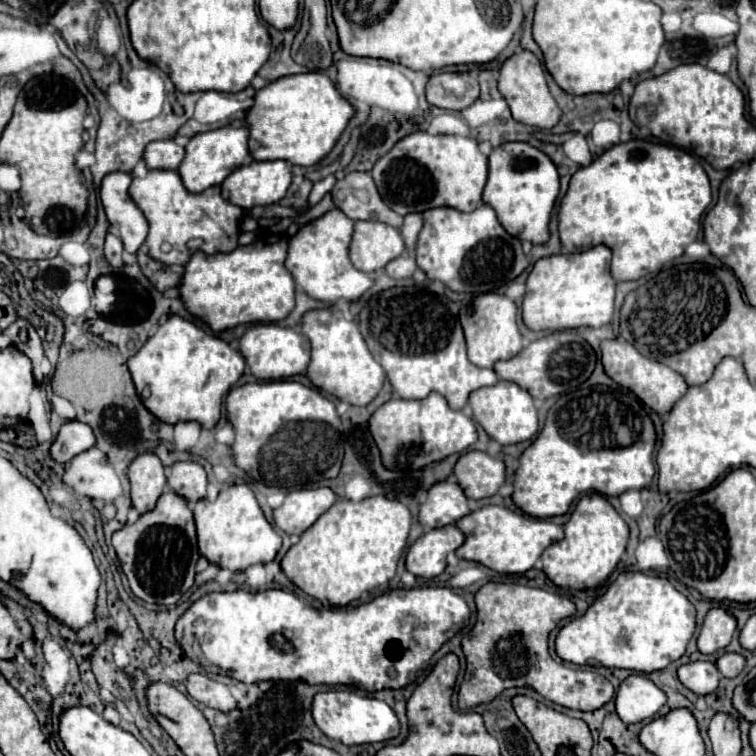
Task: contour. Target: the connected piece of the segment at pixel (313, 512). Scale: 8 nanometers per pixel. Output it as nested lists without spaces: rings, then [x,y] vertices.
[[[315,487],[315,489],[297,489],[287,495],[281,507],[273,511],[273,519],[279,529],[285,533],[301,535],[309,529],[333,503],[337,495],[329,487]]]

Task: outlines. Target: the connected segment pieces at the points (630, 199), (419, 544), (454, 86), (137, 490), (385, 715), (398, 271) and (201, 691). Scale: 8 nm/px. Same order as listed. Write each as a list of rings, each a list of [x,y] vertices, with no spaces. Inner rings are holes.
[[[643,139],[619,143],[571,177],[569,189],[559,207],[561,243],[569,253],[577,253],[599,243],[607,245],[613,251],[611,275],[615,281],[635,281],[649,273],[659,273],[665,263],[681,257],[687,245],[697,241],[701,217],[711,205],[711,199],[713,195],[707,173],[687,151]]]
[[[445,525],[419,537],[407,551],[407,571],[417,577],[433,579],[447,567],[447,553],[459,549],[465,535],[457,525]]]
[[[439,73],[427,83],[427,101],[441,109],[463,111],[479,97],[479,83],[473,73]]]
[[[143,453],[129,465],[127,477],[131,481],[131,501],[139,513],[147,513],[155,507],[163,489],[167,487],[165,467],[155,453]]]
[[[323,691],[313,697],[311,707],[315,725],[329,737],[337,739],[343,745],[361,745],[361,743],[375,743],[387,741],[399,735],[399,721],[395,711],[375,697],[365,697],[355,691]]]
[[[397,257],[385,267],[387,275],[393,279],[409,279],[415,273],[415,269],[417,269],[415,259],[405,259],[405,257]]]
[[[191,673],[185,681],[185,687],[187,687],[187,693],[195,701],[205,703],[207,707],[213,707],[213,709],[219,709],[219,711],[231,711],[237,705],[229,687],[225,683],[209,679],[207,675]]]

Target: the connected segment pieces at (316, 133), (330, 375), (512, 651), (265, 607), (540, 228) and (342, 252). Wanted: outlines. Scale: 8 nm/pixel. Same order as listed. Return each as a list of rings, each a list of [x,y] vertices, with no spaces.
[[[309,71],[281,77],[257,91],[255,105],[247,113],[251,157],[257,161],[285,159],[303,167],[315,165],[331,153],[353,117],[355,107],[337,91],[325,73]]]
[[[317,309],[305,313],[301,333],[311,341],[311,363],[307,367],[307,377],[315,387],[351,405],[367,405],[377,397],[377,393],[383,389],[385,373],[367,349],[355,321],[347,321],[339,311]]]
[[[485,583],[475,593],[477,621],[461,647],[467,659],[457,705],[471,709],[479,703],[493,701],[509,687],[531,687],[545,699],[579,711],[595,711],[613,697],[613,685],[591,671],[555,663],[549,655],[547,639],[551,629],[575,613],[575,605],[557,593],[509,583]]]
[[[423,586],[413,587],[411,589],[395,589],[391,593],[385,593],[381,597],[375,597],[373,601],[369,603],[363,603],[363,605],[357,606],[345,606],[345,607],[330,607],[322,609],[313,609],[311,605],[307,605],[303,599],[299,599],[297,595],[289,593],[289,591],[283,591],[283,589],[263,589],[263,591],[257,591],[257,593],[251,593],[251,591],[243,591],[243,589],[237,589],[237,591],[219,591],[219,593],[207,593],[203,595],[201,599],[197,599],[175,623],[175,637],[177,637],[177,643],[181,645],[181,649],[185,651],[185,655],[193,661],[199,661],[201,659],[201,667],[211,671],[211,673],[221,673],[221,675],[231,675],[243,683],[255,683],[255,681],[263,681],[263,679],[273,679],[273,681],[279,681],[279,679],[289,679],[289,681],[297,681],[297,679],[303,679],[311,685],[319,685],[319,683],[327,683],[327,685],[349,685],[349,687],[355,687],[355,689],[365,689],[365,691],[379,691],[379,689],[401,689],[405,685],[409,685],[411,681],[417,679],[417,673],[423,671],[433,653],[445,643],[449,641],[455,633],[459,633],[467,621],[469,621],[469,607],[465,603],[463,597],[455,595],[449,587],[445,586]]]
[[[503,143],[489,155],[489,179],[483,191],[483,201],[495,209],[499,223],[507,233],[521,241],[549,241],[549,221],[559,189],[561,185],[555,163],[529,143]]]
[[[331,209],[323,217],[307,223],[295,237],[291,237],[285,265],[291,271],[295,283],[303,287],[309,297],[329,305],[335,305],[339,299],[353,303],[367,289],[373,287],[375,281],[367,273],[355,269],[349,259],[351,237],[353,237],[353,221],[347,219],[339,209]]]

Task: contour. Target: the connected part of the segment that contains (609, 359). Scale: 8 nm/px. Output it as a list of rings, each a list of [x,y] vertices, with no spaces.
[[[611,339],[611,341],[603,341],[601,343],[601,361],[605,367],[605,373],[617,381],[619,385],[631,389],[645,405],[649,405],[653,411],[657,411],[659,415],[665,415],[673,409],[673,405],[683,397],[683,393],[687,393],[689,385],[683,379],[683,375],[675,373],[671,367],[649,359],[645,355],[641,355],[631,343],[623,341],[623,339]]]

